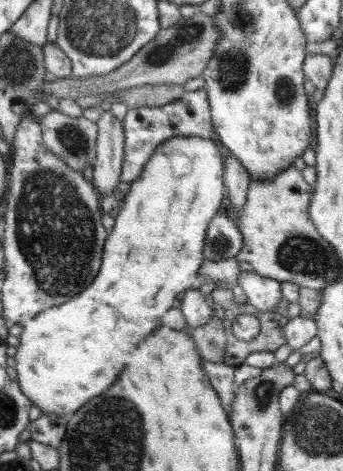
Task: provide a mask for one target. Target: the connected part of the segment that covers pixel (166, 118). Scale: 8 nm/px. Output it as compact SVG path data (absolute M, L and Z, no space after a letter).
M204 89L185 91L176 101L160 107L139 107L127 112L122 121L124 131L124 159L121 181L131 183L142 173L145 163L153 155L155 148L169 140L171 136L189 135L213 138L211 109Z

